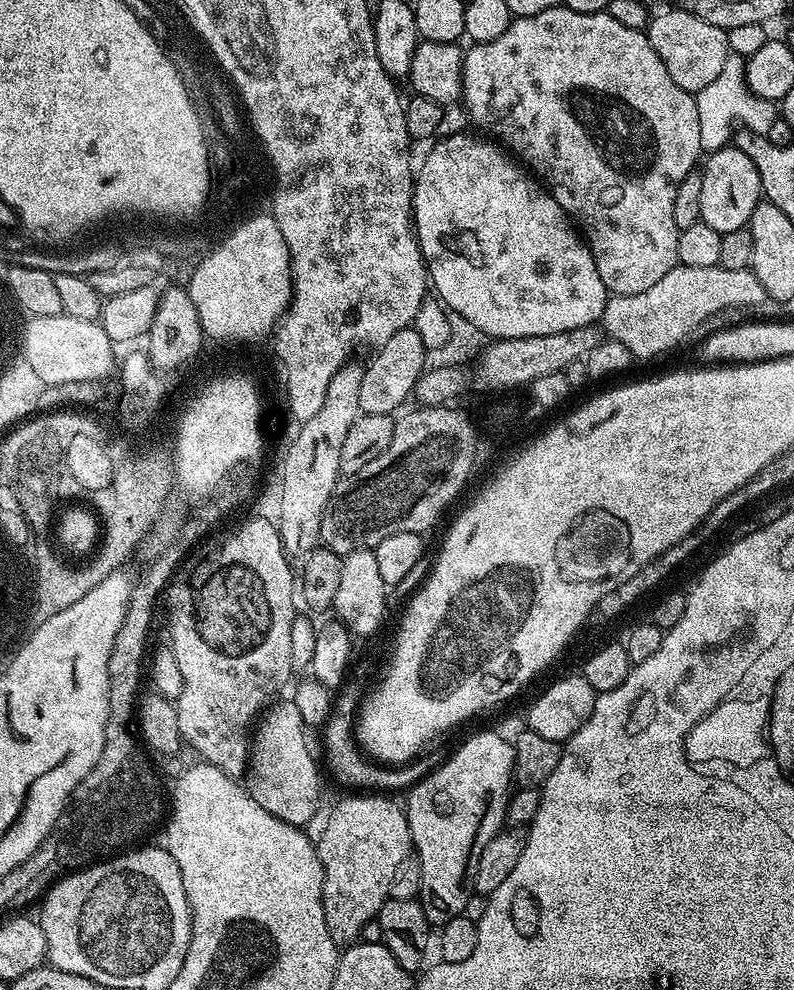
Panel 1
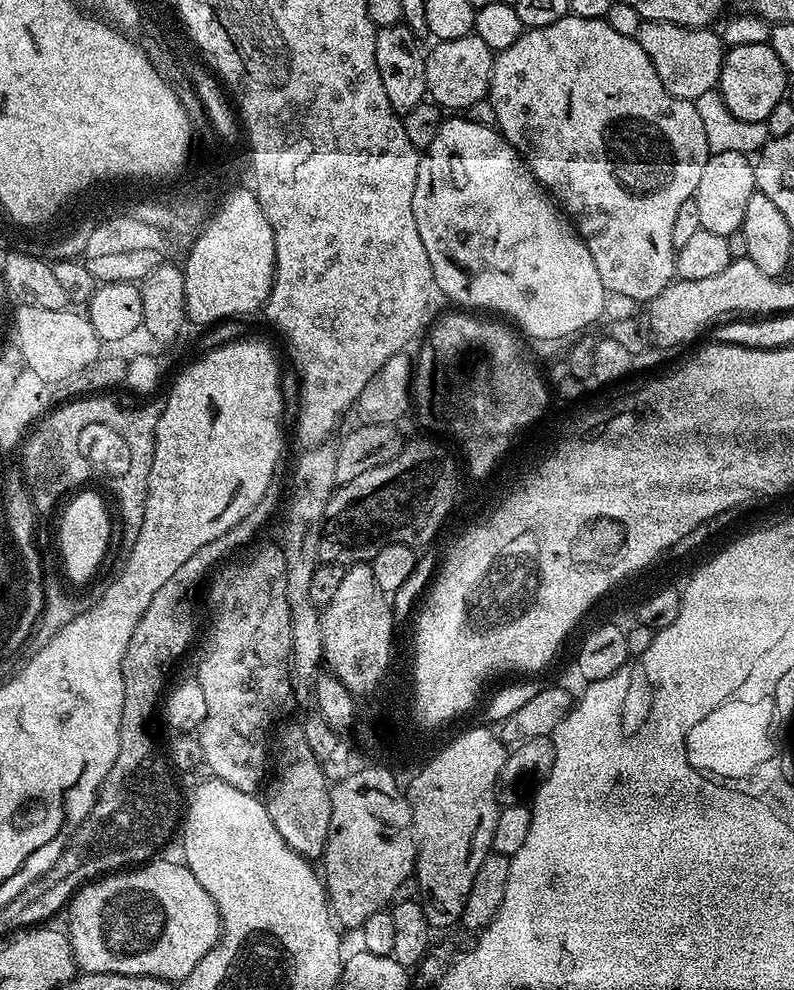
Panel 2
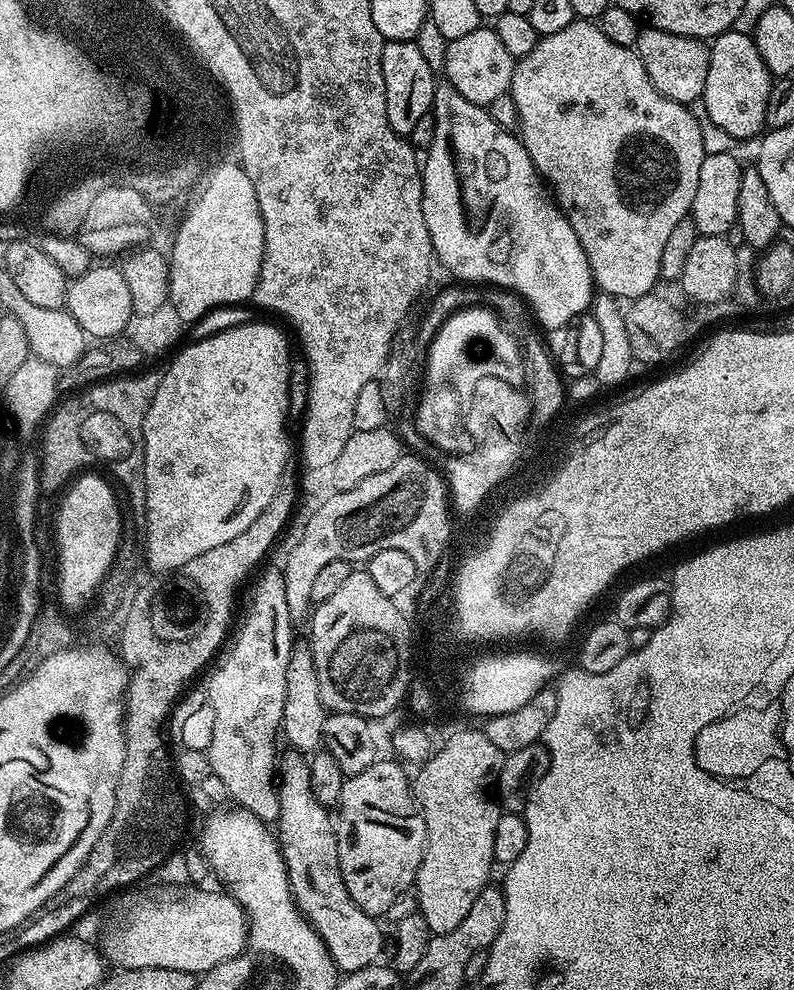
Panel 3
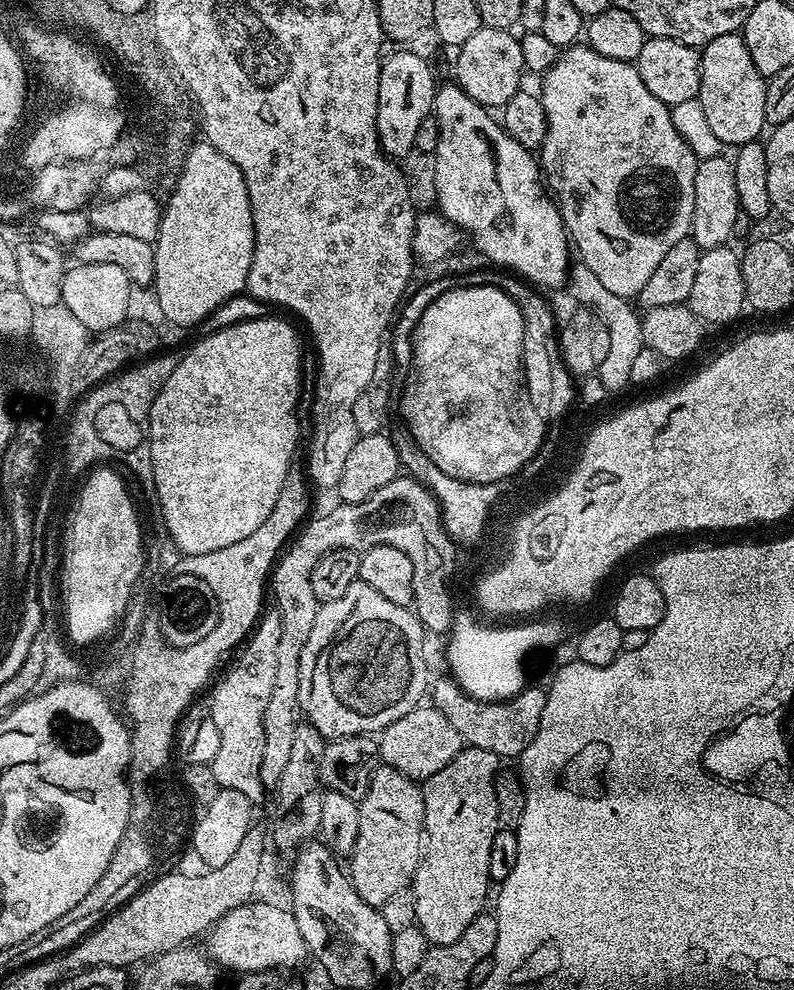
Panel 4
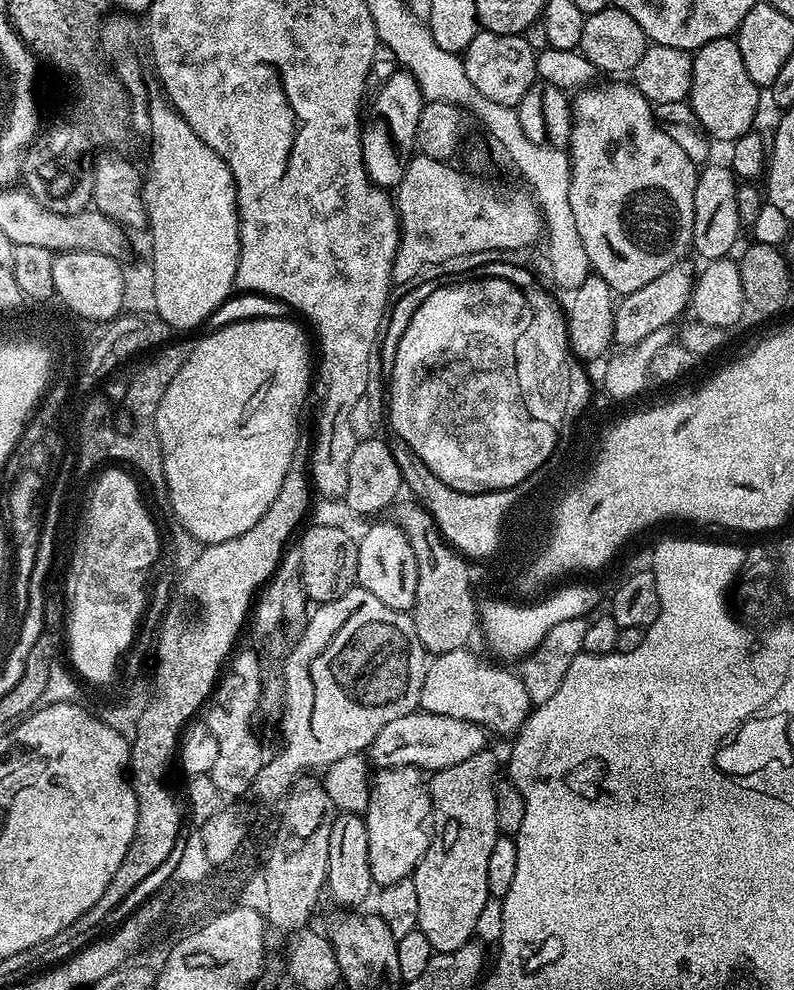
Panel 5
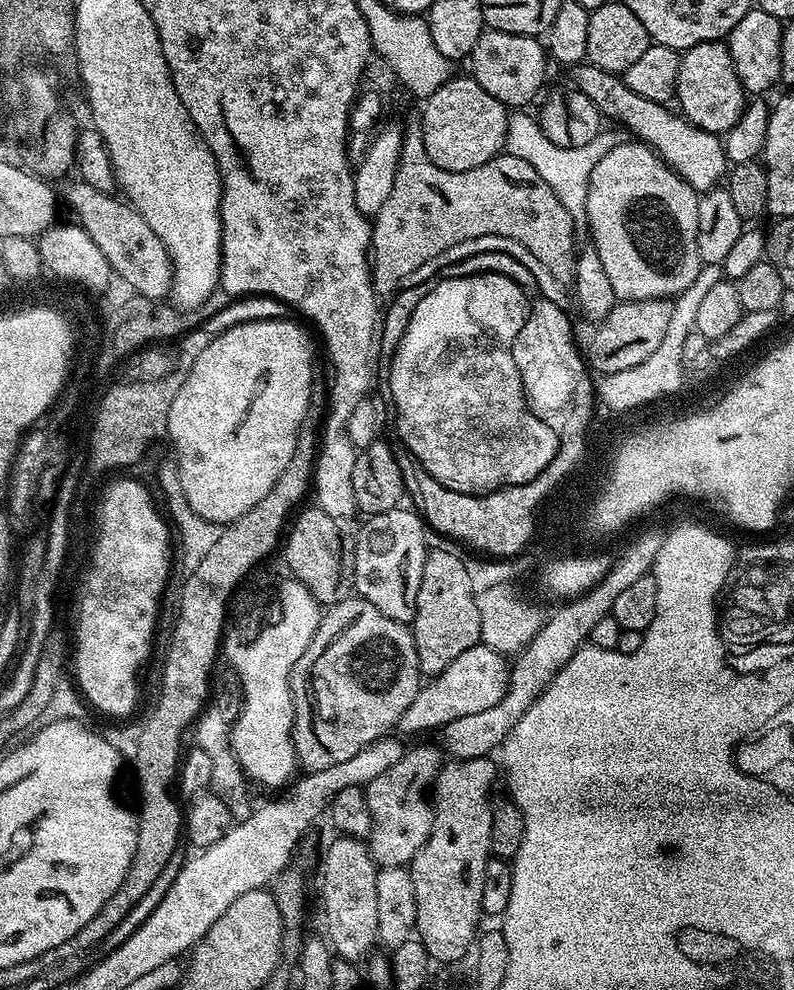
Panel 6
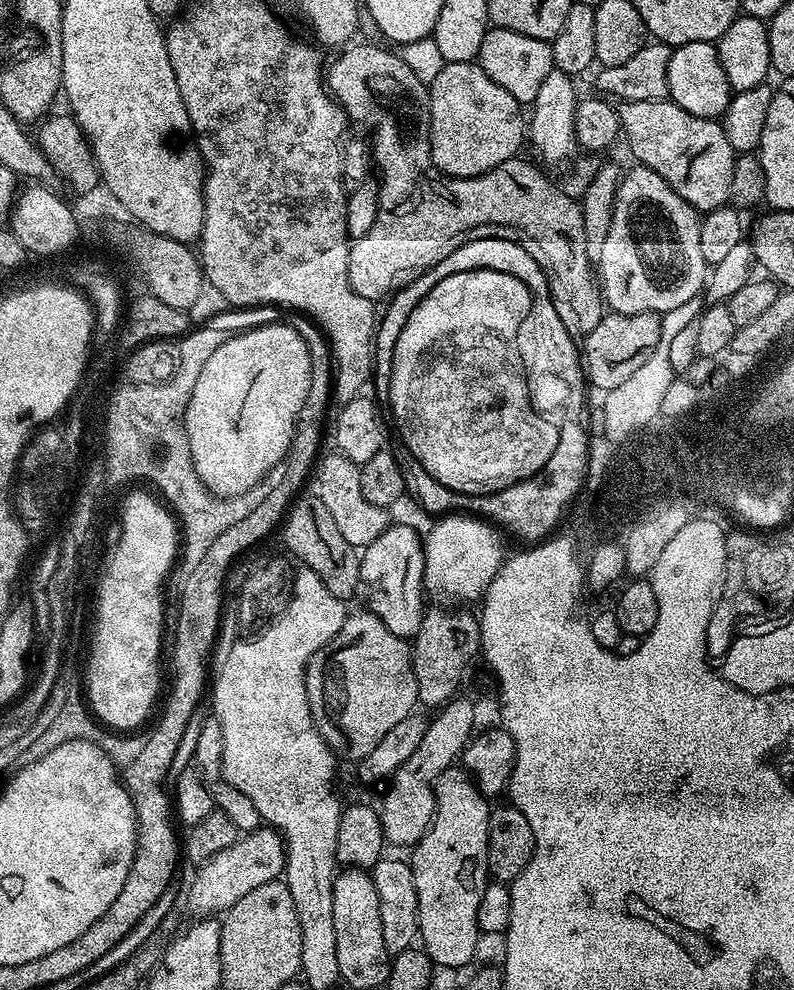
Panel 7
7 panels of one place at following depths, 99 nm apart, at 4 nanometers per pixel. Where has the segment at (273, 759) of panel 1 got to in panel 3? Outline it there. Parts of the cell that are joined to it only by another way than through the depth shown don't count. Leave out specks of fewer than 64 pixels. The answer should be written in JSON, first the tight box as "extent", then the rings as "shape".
{"extent":[278,751,384,973],"shape":[[[285,751],[278,764],[280,819],[278,843],[280,855],[288,871],[288,885],[296,900],[296,908],[308,925],[322,938],[332,961],[341,973],[362,970],[381,959],[384,936],[377,917],[368,916],[350,898],[338,862],[336,824],[328,817],[329,809],[319,804],[312,793],[312,770],[301,753]]]}

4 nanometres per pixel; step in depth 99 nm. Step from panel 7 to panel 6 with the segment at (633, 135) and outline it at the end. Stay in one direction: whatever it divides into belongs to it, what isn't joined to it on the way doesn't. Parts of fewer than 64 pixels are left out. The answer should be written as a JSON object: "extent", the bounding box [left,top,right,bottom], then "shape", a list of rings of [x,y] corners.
{"extent":[572,63,725,194],"shape":[[[581,63],[573,72],[576,72],[572,76],[576,83],[573,84],[575,91],[586,94],[586,98],[598,106],[601,117],[621,120],[636,135],[633,137],[639,143],[653,148],[697,194],[717,187],[725,179],[724,142],[717,133],[694,126],[679,111],[671,112],[668,104],[650,102],[650,98],[634,94],[634,90],[630,90],[630,86],[626,86],[619,75],[598,69],[592,63]]]}

